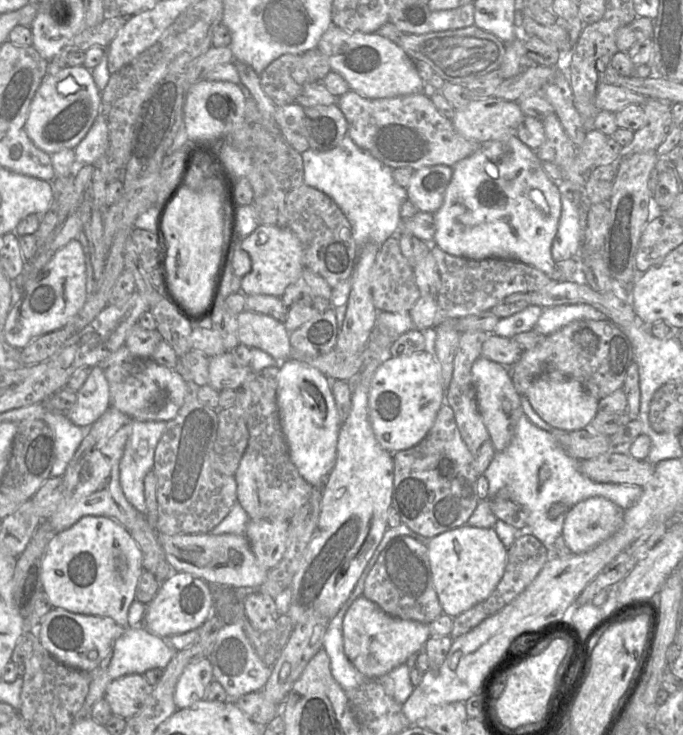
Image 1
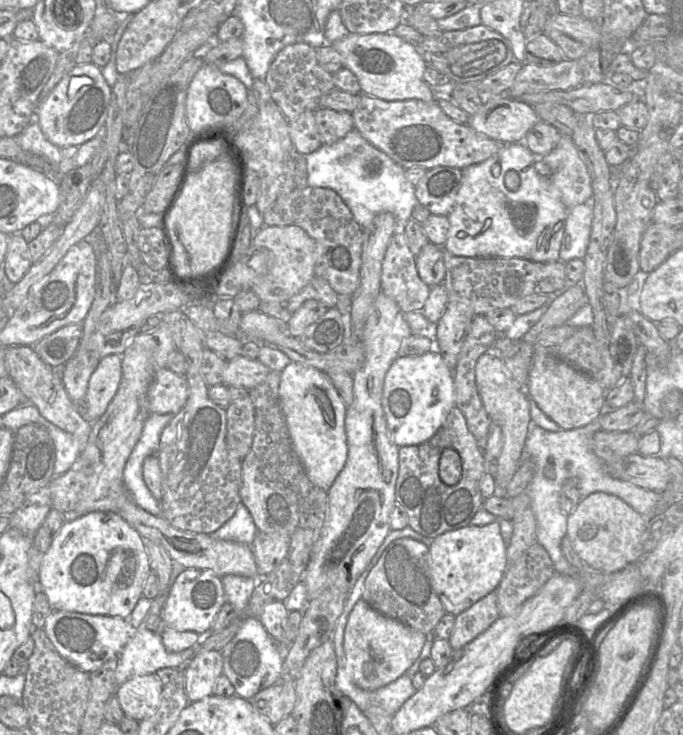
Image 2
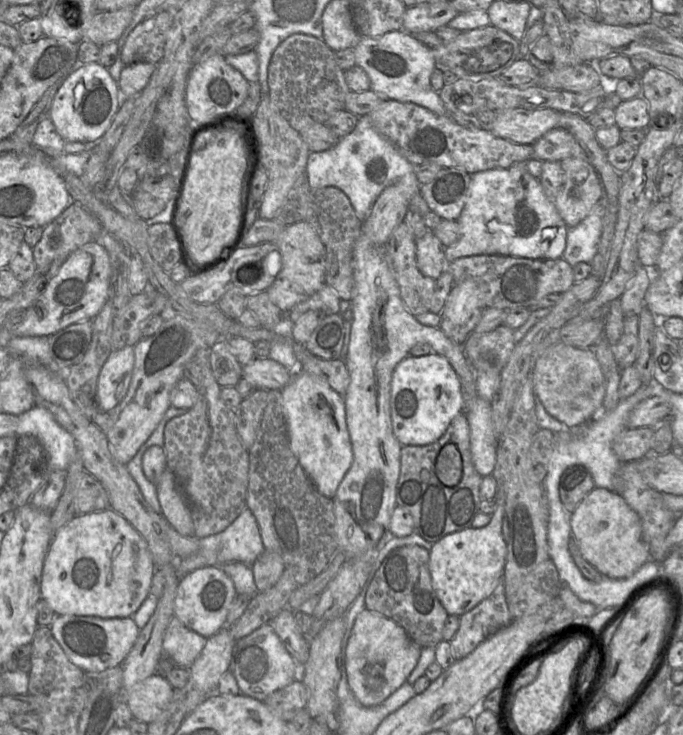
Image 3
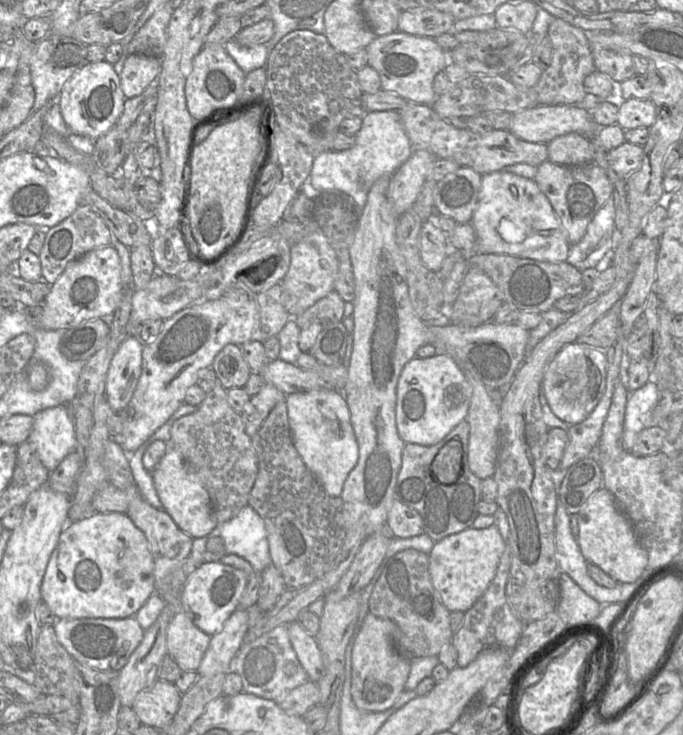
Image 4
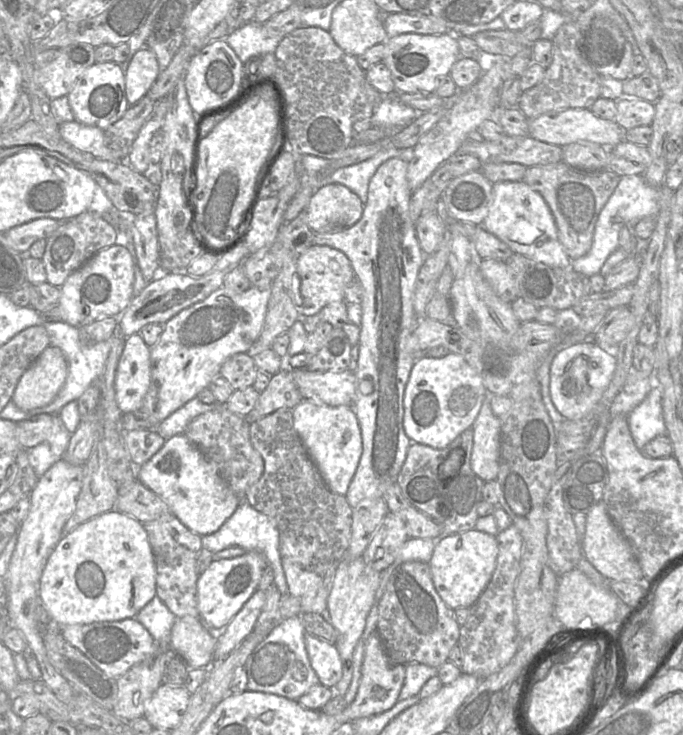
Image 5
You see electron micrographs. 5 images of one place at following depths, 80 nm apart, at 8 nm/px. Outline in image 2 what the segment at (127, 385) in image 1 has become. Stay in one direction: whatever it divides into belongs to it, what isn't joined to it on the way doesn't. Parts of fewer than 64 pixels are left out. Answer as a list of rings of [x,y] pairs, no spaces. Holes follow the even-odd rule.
[[[168,368],[159,370],[148,389],[148,407],[151,414],[179,413],[186,405],[189,387],[185,376]]]

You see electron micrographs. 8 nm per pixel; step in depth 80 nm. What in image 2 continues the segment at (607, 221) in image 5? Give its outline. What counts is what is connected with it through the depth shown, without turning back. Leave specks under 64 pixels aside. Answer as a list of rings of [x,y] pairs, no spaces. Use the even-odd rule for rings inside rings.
[[[593,197],[584,204],[568,210],[559,259],[564,263],[583,259],[590,240],[593,220]]]

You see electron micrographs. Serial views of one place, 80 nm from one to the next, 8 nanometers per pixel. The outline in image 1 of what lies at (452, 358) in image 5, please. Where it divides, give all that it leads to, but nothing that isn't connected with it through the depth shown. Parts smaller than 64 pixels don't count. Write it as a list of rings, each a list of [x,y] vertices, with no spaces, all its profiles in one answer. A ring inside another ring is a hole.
[[[423,350],[382,362],[368,395],[369,420],[379,445],[392,453],[417,445],[433,426],[445,395],[441,367],[433,353]]]

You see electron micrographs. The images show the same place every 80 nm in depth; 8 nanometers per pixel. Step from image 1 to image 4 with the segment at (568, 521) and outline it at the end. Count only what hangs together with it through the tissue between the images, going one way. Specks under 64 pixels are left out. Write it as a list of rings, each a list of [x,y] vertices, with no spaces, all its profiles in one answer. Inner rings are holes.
[[[605,488],[595,491],[578,515],[578,545],[588,563],[594,564],[618,583],[637,581],[647,568],[648,556],[628,518]]]

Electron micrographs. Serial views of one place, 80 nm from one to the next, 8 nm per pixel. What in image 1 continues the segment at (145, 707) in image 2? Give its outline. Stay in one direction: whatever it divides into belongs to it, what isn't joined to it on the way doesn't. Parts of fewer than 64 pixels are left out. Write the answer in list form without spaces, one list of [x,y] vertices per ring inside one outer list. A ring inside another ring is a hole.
[[[130,674],[111,682],[104,699],[109,703],[113,715],[129,719],[143,709],[153,688],[144,675]]]

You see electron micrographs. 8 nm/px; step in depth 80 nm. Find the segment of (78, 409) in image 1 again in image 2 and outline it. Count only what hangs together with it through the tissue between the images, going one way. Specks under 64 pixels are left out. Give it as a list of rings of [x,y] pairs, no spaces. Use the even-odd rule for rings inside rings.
[[[112,354],[101,359],[90,377],[83,417],[90,423],[99,419],[116,396],[122,379],[122,356]]]

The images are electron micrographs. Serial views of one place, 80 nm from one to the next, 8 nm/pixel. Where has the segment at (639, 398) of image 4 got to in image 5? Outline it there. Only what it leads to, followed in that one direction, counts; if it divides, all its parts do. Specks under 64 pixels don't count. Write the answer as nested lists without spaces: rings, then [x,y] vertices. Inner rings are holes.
[[[654,387],[645,399],[627,416],[635,445],[642,448],[659,435],[667,435],[663,418],[660,387]]]

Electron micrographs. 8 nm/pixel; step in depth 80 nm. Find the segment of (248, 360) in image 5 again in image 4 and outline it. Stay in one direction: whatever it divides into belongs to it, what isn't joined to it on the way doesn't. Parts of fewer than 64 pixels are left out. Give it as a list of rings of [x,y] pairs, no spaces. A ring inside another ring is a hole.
[[[226,345],[214,358],[213,370],[222,386],[230,388],[243,388],[252,371],[243,357],[239,345]]]

